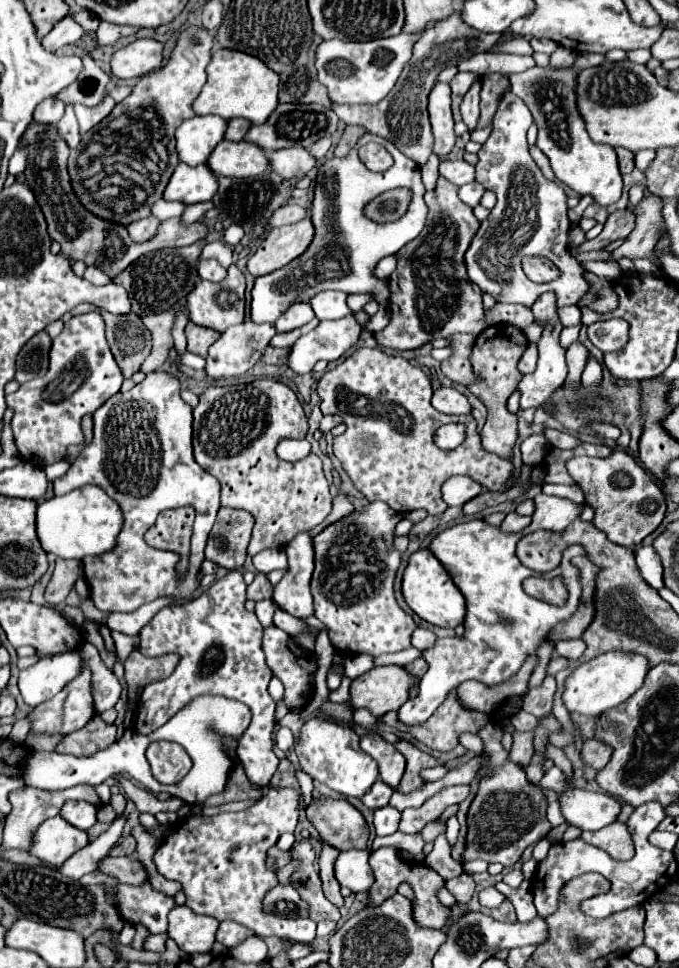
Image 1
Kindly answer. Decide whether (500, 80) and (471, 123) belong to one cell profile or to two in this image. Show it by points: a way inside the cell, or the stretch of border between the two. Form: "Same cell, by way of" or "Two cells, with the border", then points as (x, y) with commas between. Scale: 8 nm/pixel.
Two cells, with the border (478, 128), (478, 123), (481, 117), (481, 82)

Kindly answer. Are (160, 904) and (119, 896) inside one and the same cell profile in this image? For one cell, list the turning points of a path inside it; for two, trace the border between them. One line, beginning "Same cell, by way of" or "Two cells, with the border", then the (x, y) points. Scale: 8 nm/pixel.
Same cell, by way of (147, 905)

